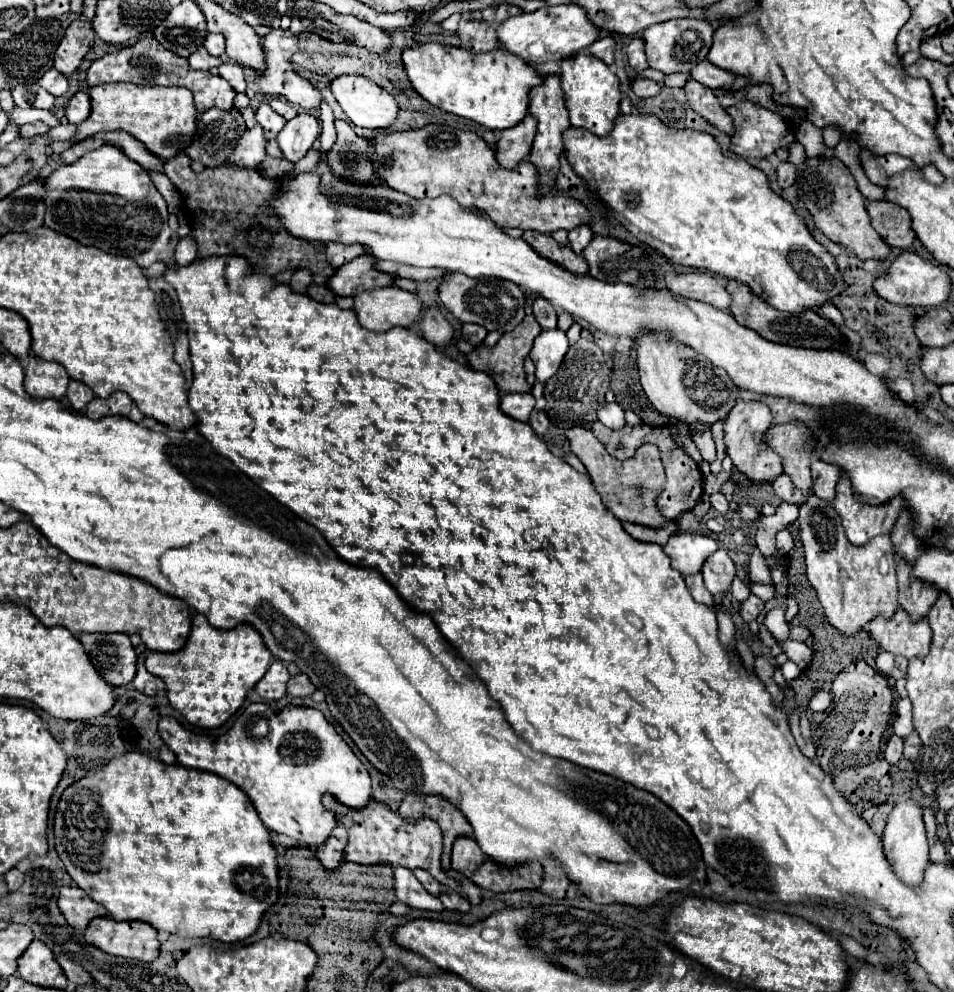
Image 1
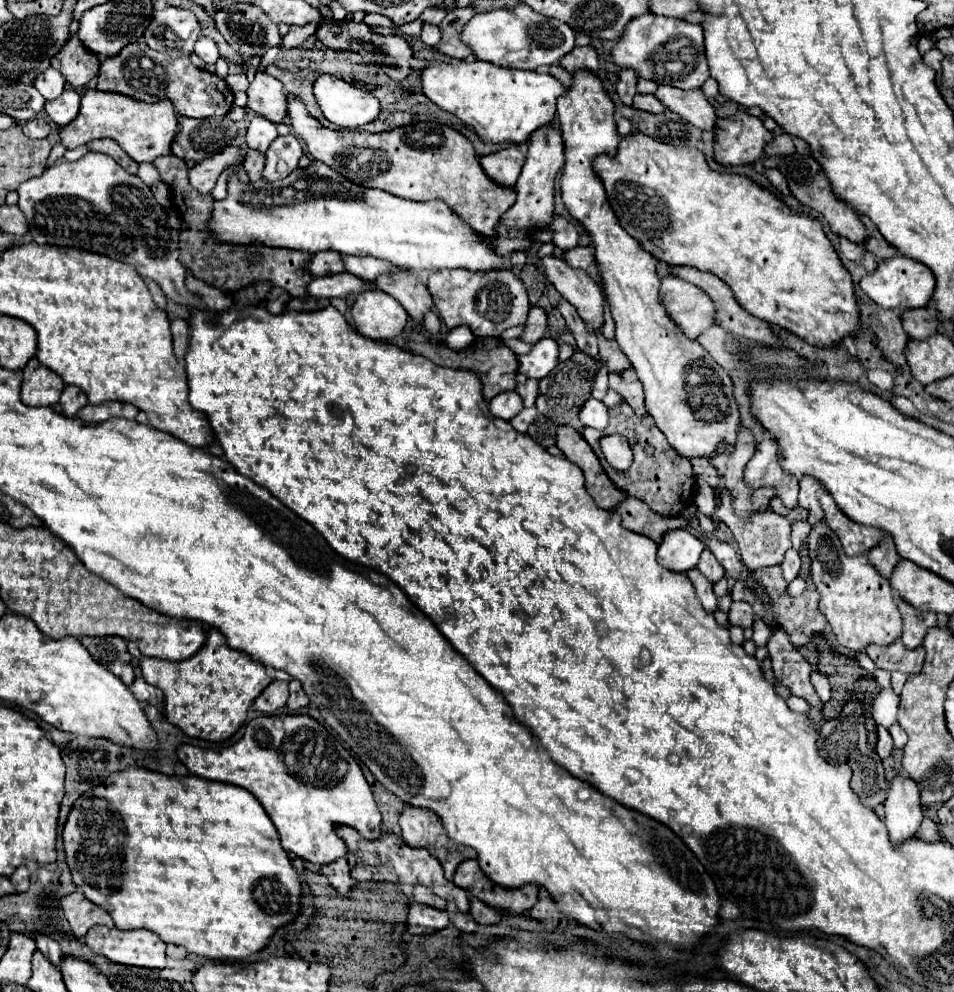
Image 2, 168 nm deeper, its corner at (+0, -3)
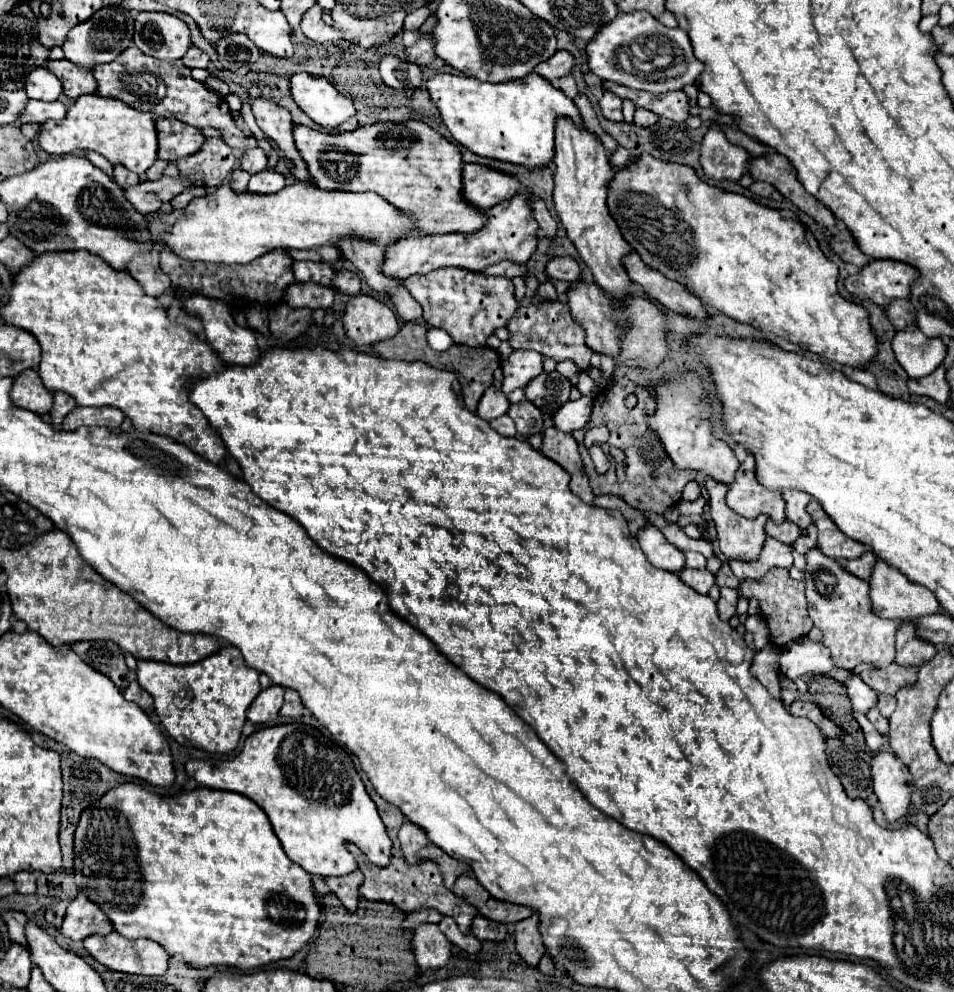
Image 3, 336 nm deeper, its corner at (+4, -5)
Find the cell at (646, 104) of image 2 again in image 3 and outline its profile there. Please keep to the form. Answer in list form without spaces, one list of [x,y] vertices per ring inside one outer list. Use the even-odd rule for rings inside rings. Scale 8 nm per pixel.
[[[636,109],[636,115],[634,115],[634,123],[636,125],[640,125],[640,127],[650,127],[650,125],[654,125],[656,121],[658,121],[660,117],[656,115],[656,113],[652,113],[652,111],[648,111],[648,109]]]

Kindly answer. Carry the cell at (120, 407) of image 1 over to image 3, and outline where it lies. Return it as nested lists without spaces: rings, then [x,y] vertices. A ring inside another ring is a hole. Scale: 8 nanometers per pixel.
[[[76,407],[68,417],[64,417],[62,427],[74,431],[82,425],[102,425],[108,429],[118,429],[124,421],[124,413],[116,407]]]

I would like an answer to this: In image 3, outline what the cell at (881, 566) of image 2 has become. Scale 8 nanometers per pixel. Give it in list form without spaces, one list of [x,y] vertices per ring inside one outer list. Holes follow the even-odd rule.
[[[866,551],[862,557],[858,557],[858,559],[852,559],[852,561],[848,561],[848,559],[840,559],[838,561],[846,571],[850,571],[852,575],[856,575],[856,577],[860,577],[860,579],[864,579],[864,581],[870,581],[870,577],[872,577],[872,565],[876,563],[876,555],[872,553],[872,551]]]

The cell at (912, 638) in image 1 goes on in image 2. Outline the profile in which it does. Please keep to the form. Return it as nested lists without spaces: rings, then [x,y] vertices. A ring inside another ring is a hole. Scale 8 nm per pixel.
[[[896,641],[892,647],[868,647],[866,653],[878,669],[884,669],[890,673],[902,671],[908,675],[922,671],[922,663],[924,663],[924,655],[926,655],[924,647],[906,649],[902,645],[902,641]]]

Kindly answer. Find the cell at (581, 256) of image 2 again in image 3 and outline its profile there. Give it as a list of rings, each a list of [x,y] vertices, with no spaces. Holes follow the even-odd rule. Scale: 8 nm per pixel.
[[[564,255],[564,257],[554,257],[550,259],[550,263],[546,265],[546,273],[554,279],[562,279],[562,281],[578,281],[580,277],[580,265],[574,257]]]

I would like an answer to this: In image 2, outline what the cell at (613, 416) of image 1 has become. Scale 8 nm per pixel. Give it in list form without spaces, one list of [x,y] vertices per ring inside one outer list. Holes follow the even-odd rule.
[[[588,399],[578,413],[578,419],[586,427],[594,427],[604,431],[608,427],[608,407],[598,399]]]

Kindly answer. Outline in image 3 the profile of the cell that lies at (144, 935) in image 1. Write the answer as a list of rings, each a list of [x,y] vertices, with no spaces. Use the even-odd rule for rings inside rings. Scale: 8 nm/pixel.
[[[112,931],[104,937],[92,935],[84,939],[86,951],[102,965],[114,971],[136,975],[164,975],[168,965],[168,953],[150,939],[124,939]]]

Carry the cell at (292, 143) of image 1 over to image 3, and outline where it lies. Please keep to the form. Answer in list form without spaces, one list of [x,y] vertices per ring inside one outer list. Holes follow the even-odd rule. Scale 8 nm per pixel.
[[[262,169],[260,173],[254,173],[248,183],[250,193],[276,193],[286,185],[286,177],[276,169]]]

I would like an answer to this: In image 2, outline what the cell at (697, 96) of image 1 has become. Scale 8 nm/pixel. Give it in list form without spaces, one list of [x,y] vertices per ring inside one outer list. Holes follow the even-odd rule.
[[[660,85],[654,91],[654,97],[660,99],[660,103],[666,109],[680,115],[682,119],[686,119],[694,127],[698,127],[698,129],[714,129],[716,113],[714,113],[714,107],[704,99],[702,89],[680,91],[676,87]]]

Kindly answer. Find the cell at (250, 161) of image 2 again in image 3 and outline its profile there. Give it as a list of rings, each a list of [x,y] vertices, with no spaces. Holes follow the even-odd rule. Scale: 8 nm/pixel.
[[[236,167],[230,175],[230,185],[234,185],[236,191],[244,191],[248,185],[248,179],[250,179],[250,173],[244,173],[244,169]]]

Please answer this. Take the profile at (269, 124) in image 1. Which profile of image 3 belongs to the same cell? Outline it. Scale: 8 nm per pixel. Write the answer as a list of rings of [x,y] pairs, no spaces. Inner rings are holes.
[[[256,147],[256,149],[248,149],[242,159],[240,159],[240,167],[250,171],[250,173],[256,173],[256,171],[262,171],[264,167],[268,165],[268,157],[264,153],[264,149]]]

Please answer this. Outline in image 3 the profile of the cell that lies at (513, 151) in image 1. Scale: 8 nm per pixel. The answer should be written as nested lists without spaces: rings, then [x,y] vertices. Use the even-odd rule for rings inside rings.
[[[466,163],[462,179],[464,197],[480,205],[480,209],[490,209],[502,199],[508,199],[508,195],[512,197],[520,191],[520,181],[514,175],[478,163]]]

